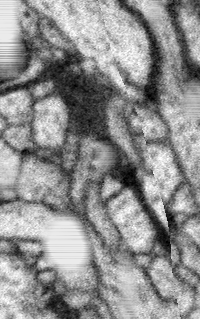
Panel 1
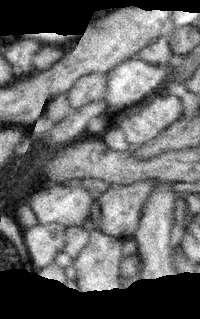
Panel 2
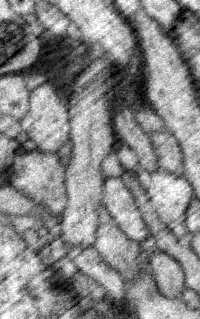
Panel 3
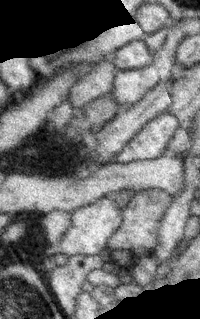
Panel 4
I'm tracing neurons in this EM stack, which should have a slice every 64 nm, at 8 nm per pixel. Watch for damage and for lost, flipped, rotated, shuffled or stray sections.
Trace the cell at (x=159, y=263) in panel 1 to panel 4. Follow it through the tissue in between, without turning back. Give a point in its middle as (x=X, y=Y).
(x=195, y=48)

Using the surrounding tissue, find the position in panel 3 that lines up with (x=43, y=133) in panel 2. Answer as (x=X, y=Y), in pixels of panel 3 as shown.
(x=120, y=99)

